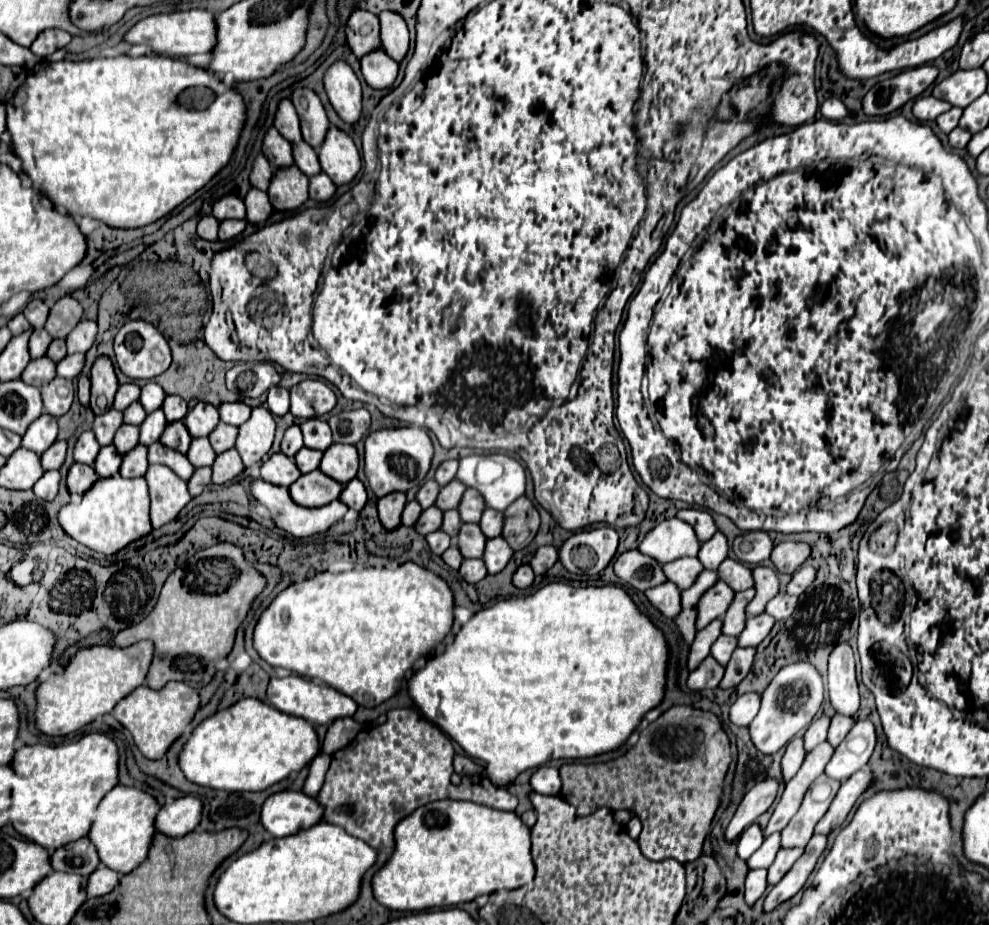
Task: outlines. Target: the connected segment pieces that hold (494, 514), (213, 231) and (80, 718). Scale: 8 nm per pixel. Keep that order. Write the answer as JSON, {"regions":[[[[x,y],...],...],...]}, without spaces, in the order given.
{"regions":[[[[487,508],[483,512],[483,518],[479,522],[483,534],[487,538],[495,538],[495,536],[501,536],[501,530],[503,530],[503,512],[497,512],[497,510],[491,510]]],[[[203,216],[199,220],[199,226],[197,226],[197,234],[203,238],[203,240],[217,240],[217,230],[219,230],[219,220],[215,220],[213,216]]],[[[151,640],[137,642],[129,648],[93,646],[79,650],[63,674],[43,674],[37,690],[37,726],[49,736],[67,736],[95,718],[109,714],[123,696],[145,684],[155,646]]]]}

